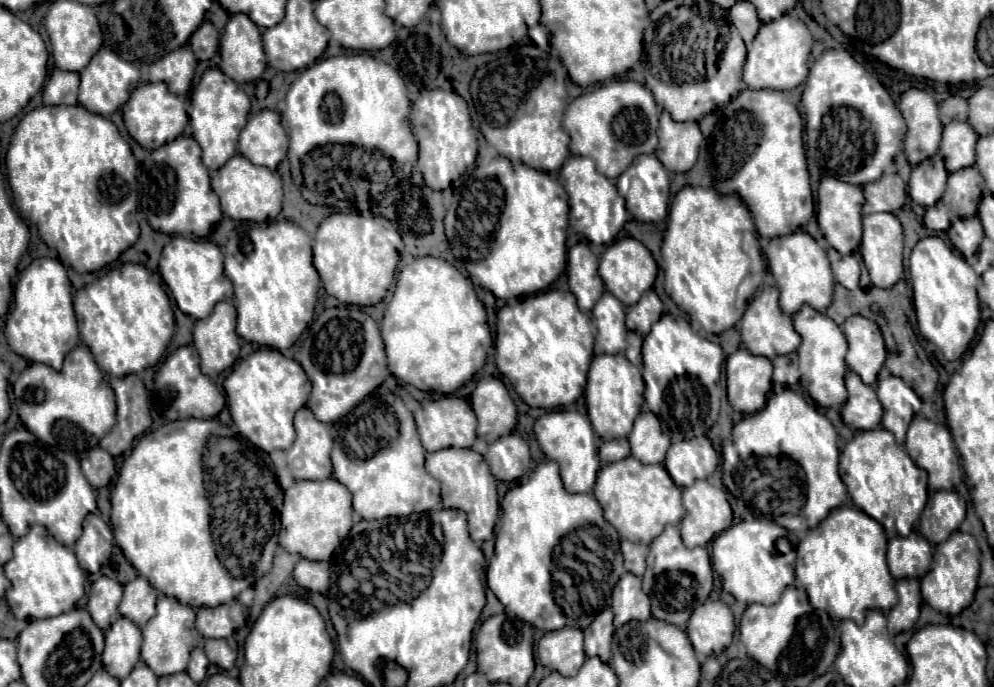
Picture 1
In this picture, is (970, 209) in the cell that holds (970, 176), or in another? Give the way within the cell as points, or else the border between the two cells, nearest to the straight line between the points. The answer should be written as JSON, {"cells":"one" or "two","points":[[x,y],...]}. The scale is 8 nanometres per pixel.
{"cells":"one","points":[[968,193]]}

